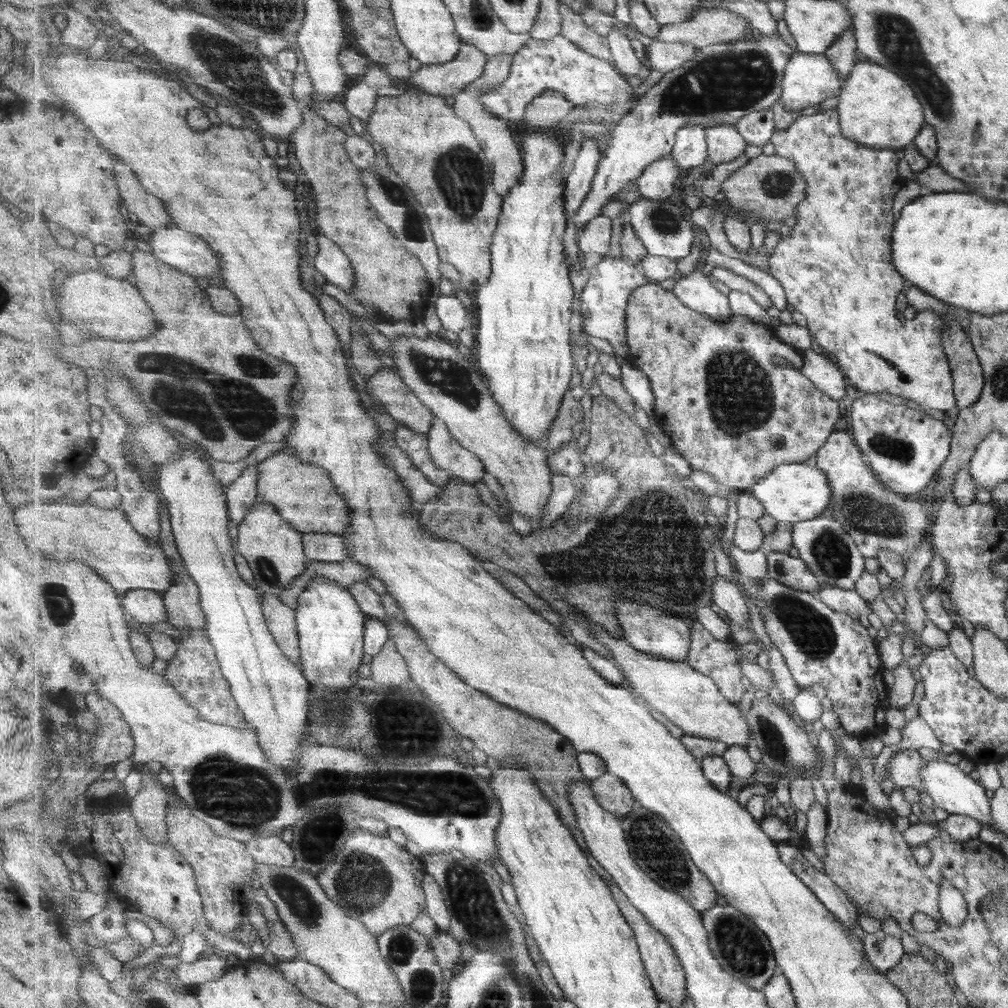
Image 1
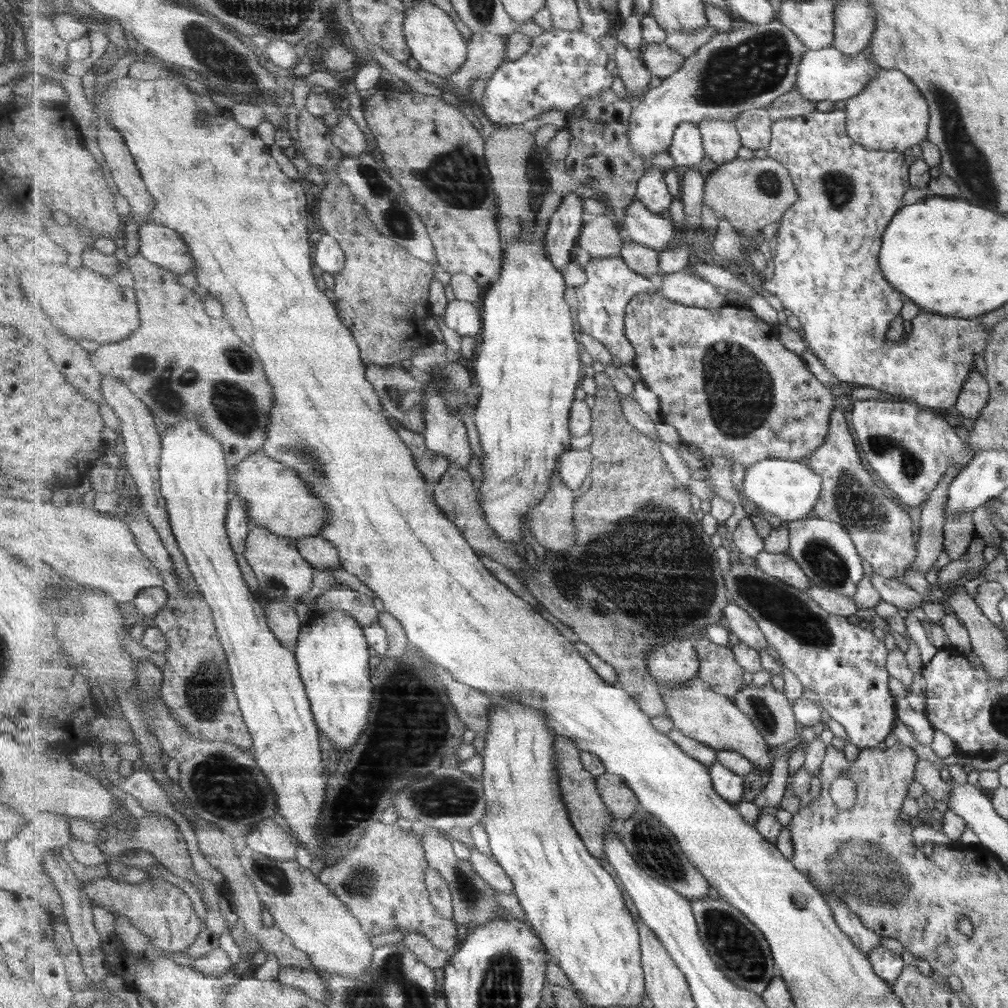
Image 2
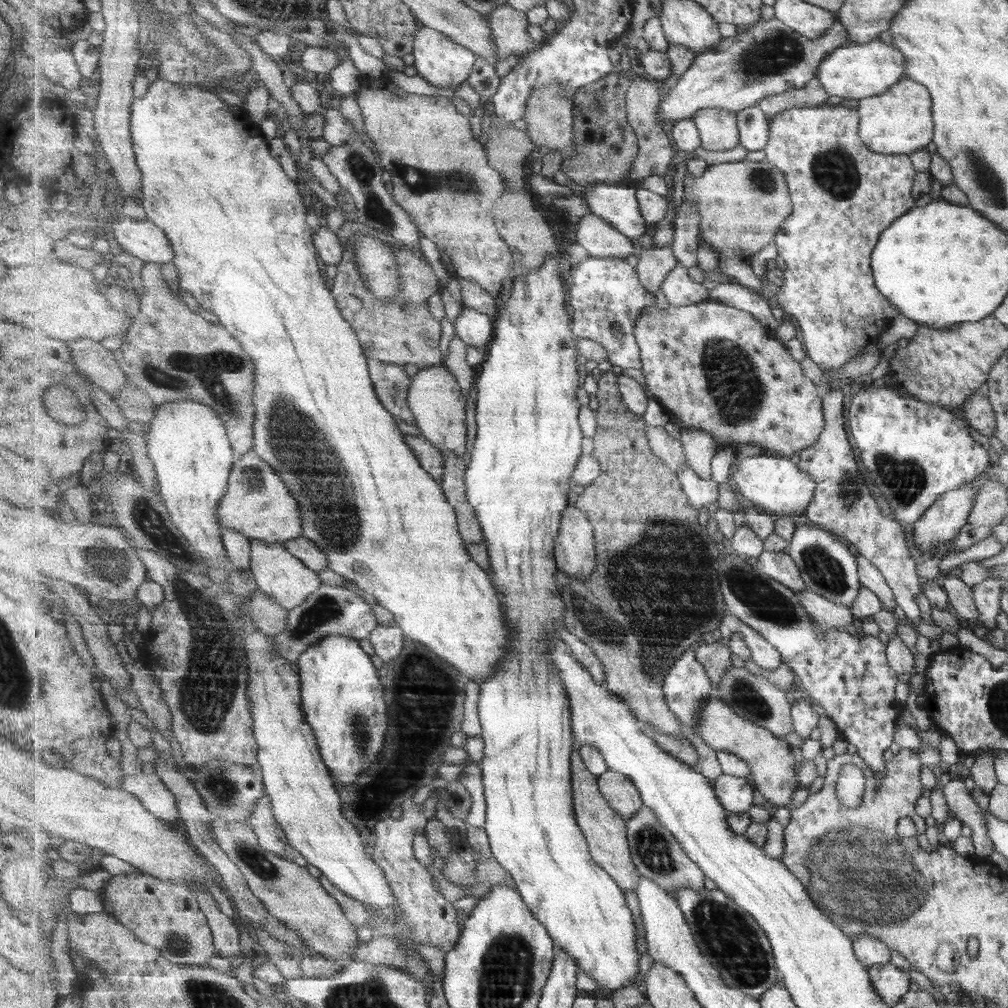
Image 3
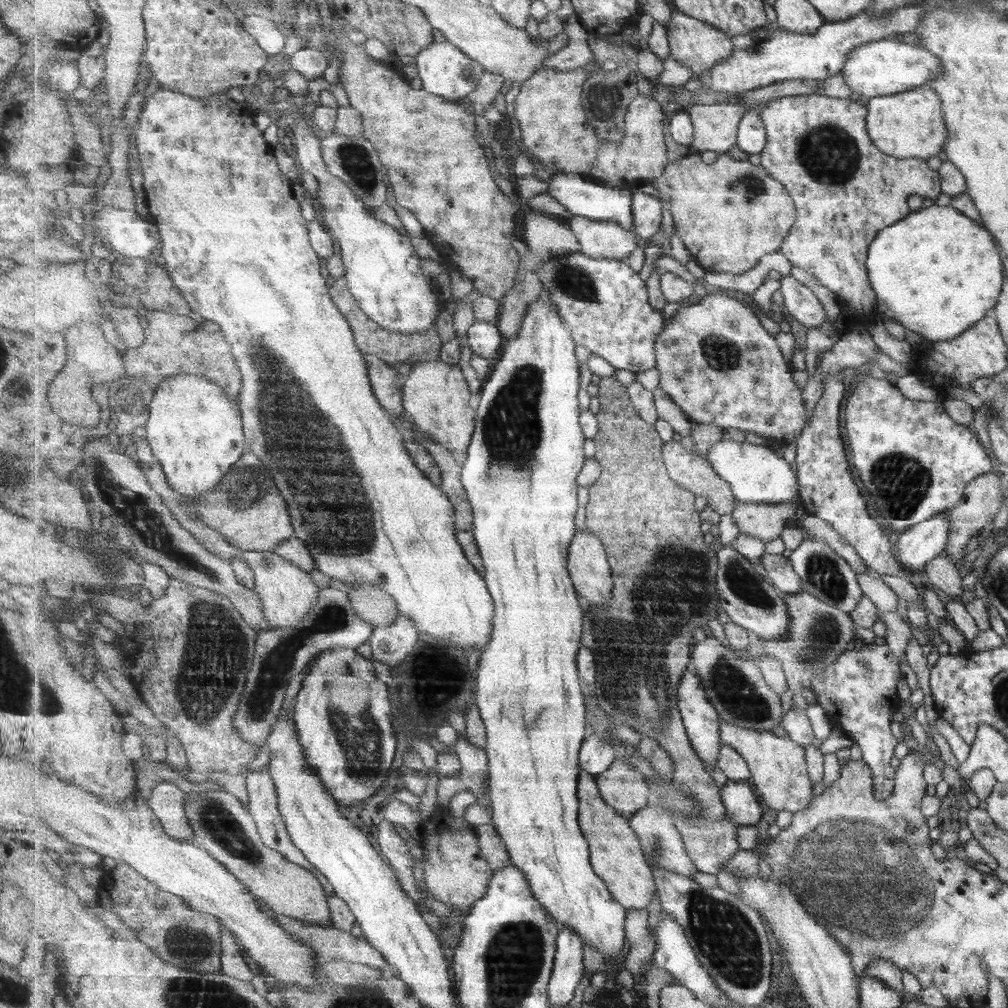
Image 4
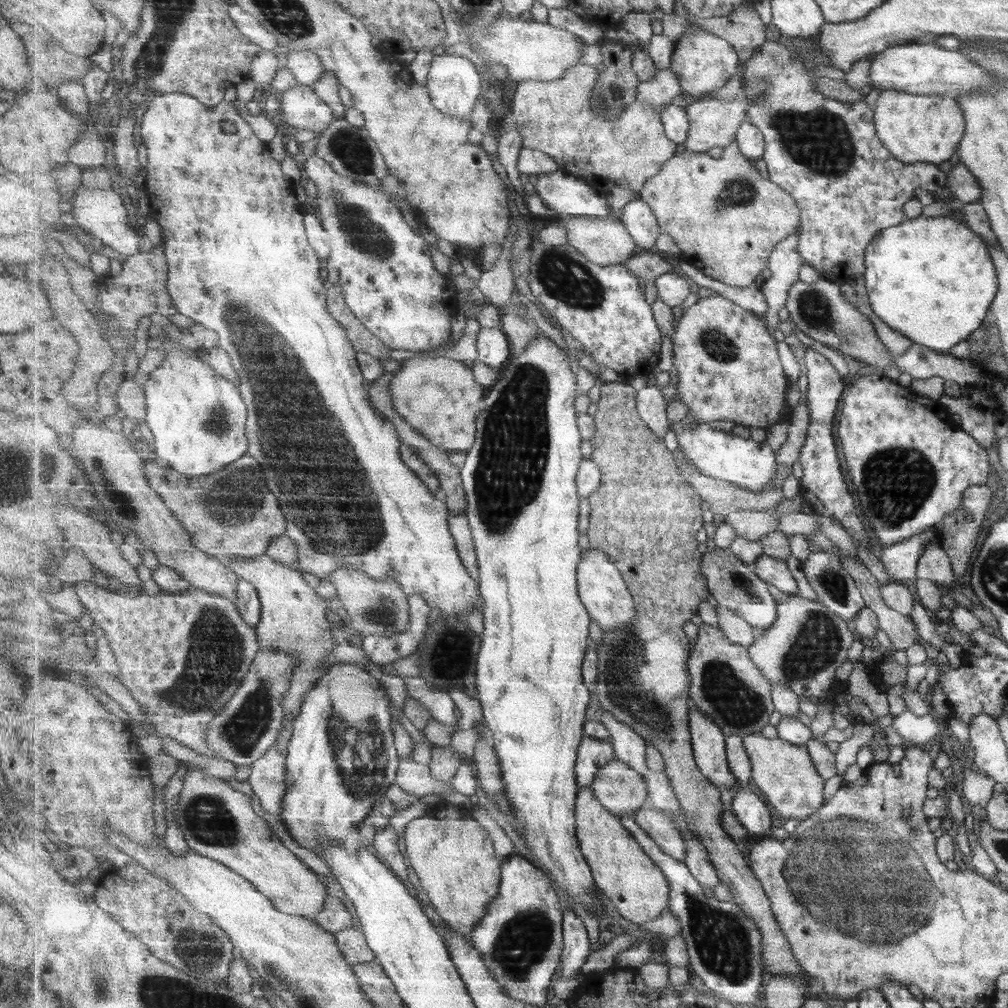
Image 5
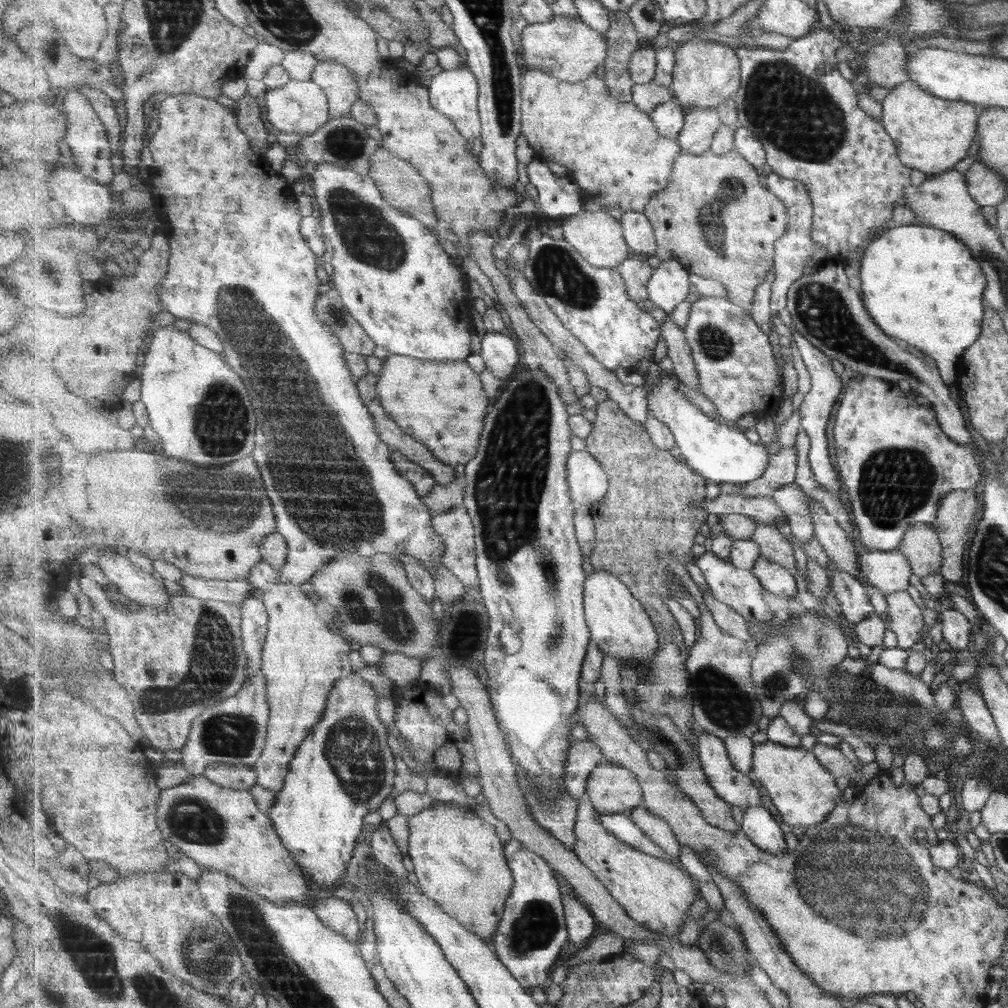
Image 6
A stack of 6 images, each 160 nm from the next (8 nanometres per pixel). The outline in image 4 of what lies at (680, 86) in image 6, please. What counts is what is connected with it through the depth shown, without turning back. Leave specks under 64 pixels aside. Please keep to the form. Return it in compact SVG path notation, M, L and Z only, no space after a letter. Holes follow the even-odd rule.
M675 10L668 26L656 22L654 29L647 39L649 50L657 53L663 60L673 56L681 64L688 66L697 78L727 60L736 49L732 37L725 34L716 25L707 21L697 20L697 17L687 16L684 12Z

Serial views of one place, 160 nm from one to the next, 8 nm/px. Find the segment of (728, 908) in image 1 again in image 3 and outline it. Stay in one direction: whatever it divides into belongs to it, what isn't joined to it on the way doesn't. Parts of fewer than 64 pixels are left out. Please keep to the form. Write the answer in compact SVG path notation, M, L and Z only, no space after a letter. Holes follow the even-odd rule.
M681 887L671 893L680 901L701 952L720 969L720 975L728 985L760 1000L767 990L778 983L781 972L777 968L772 943L764 929L741 905L719 888L693 890Z

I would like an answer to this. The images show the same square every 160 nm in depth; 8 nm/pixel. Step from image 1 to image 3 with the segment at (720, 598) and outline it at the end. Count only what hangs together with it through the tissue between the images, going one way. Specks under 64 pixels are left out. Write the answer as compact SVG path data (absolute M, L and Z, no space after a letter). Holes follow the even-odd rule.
M741 621L738 629L752 652L752 660L765 671L776 670L783 664L782 656L777 648L770 644L759 632Z

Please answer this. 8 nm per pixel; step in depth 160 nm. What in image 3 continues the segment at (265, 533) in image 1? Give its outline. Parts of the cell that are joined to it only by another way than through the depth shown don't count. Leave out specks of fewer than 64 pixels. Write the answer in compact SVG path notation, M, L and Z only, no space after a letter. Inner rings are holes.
M251 539L251 566L256 583L261 591L267 593L289 611L301 606L314 592L320 590L319 574L304 563L298 556L288 551L285 543L269 544L263 540Z

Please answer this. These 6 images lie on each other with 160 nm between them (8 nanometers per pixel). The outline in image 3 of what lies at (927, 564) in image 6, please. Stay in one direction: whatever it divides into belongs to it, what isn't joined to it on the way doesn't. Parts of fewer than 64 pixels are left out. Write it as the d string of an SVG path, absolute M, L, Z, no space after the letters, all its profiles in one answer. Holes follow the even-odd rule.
M948 573L939 578L938 583L945 591L948 603L955 610L957 616L967 620L969 626L978 624L977 609L972 601L971 589L955 574Z

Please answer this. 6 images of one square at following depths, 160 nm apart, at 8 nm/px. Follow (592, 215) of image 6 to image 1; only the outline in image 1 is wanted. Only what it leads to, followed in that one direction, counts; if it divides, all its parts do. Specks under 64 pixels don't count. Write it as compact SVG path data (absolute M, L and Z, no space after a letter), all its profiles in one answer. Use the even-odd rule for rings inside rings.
M601 215L593 221L590 221L579 235L577 235L577 242L582 250L585 252L596 252L607 256L612 247L612 217Z

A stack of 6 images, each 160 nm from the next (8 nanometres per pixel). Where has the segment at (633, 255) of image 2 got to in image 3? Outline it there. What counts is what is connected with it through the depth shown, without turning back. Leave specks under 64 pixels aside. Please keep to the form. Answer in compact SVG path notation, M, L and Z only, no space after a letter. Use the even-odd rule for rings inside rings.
M672 246L661 248L642 249L638 253L636 271L640 281L649 293L657 294L662 290L667 275L677 266L677 257Z

